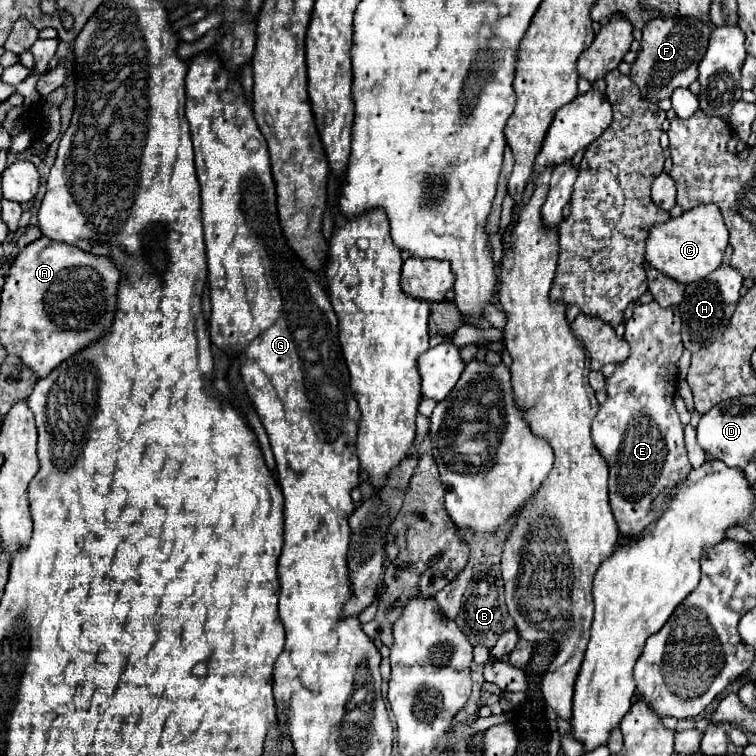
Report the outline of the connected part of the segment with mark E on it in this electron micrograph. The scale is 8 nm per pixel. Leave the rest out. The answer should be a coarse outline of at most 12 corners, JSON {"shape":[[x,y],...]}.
{"shape":[[637,304],[593,442],[619,532],[691,472],[679,310]]}

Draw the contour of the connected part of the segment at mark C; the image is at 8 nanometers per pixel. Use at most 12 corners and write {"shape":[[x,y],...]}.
{"shape":[[703,204],[647,236],[645,260],[691,284],[719,268],[729,232]]}

